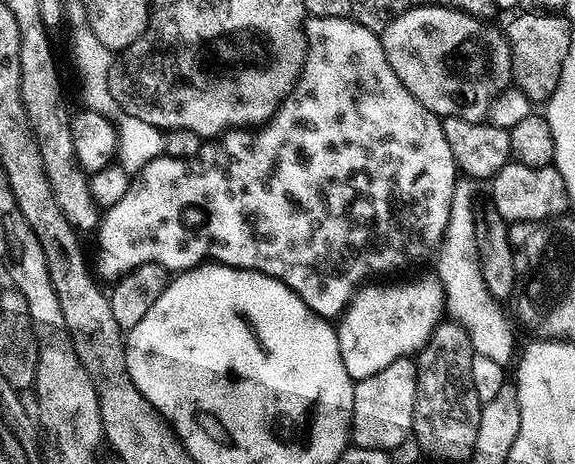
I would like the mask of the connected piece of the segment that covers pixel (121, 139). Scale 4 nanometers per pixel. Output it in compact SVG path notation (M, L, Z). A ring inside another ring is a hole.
M82 31L72 39L70 49L72 63L80 77L80 95L84 98L83 106L89 111L97 111L111 119L116 126L116 159L122 169L133 177L150 161L160 158L164 154L164 131L154 125L149 125L138 117L130 117L114 101L110 93L109 70L114 62L114 53L105 46L91 33Z

